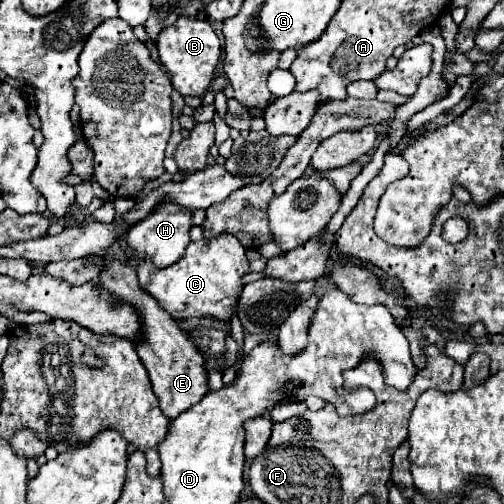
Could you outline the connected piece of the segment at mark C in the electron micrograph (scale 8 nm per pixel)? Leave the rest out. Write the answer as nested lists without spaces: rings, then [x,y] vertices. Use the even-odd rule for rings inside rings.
[[[223,233],[223,237],[191,241],[185,255],[165,267],[159,269],[151,263],[151,257],[145,257],[139,267],[139,283],[141,287],[157,299],[157,303],[177,321],[185,317],[217,317],[231,319],[235,311],[235,303],[241,293],[241,277],[249,273],[249,263],[245,257],[245,247],[237,241],[237,237]]]

